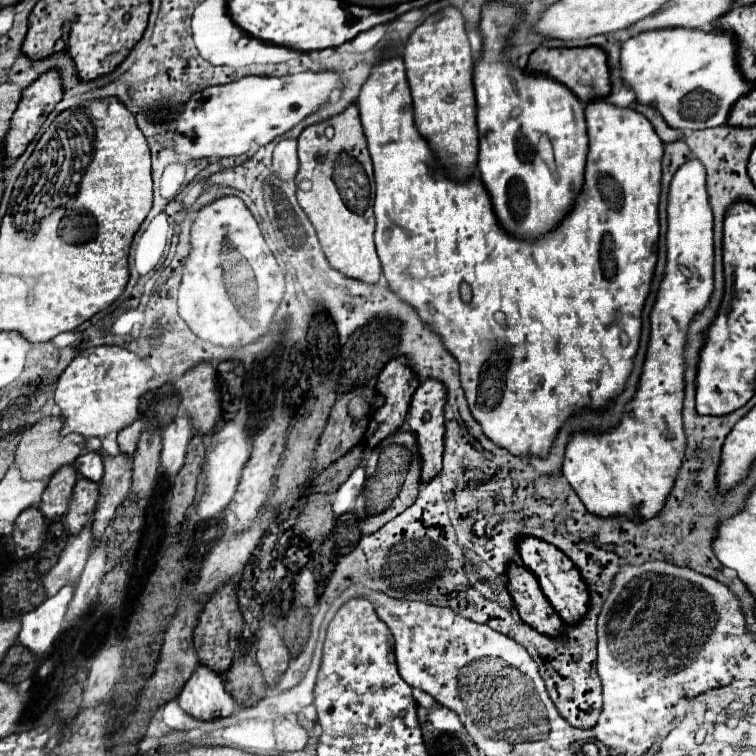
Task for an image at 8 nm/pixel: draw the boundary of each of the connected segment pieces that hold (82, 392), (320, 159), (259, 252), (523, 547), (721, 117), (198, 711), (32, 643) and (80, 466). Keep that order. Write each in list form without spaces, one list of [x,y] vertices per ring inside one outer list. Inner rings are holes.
[[[100,345],[82,351],[56,381],[54,401],[62,411],[62,435],[80,433],[84,437],[106,437],[118,433],[138,419],[140,397],[148,391],[152,369],[134,353],[116,345]]]
[[[354,103],[348,105],[342,113],[330,117],[330,125],[336,131],[332,139],[328,139],[324,135],[324,123],[308,125],[298,137],[300,171],[296,173],[296,179],[294,179],[298,203],[304,209],[304,213],[308,215],[308,219],[312,221],[330,265],[348,277],[354,277],[354,279],[360,279],[366,283],[376,283],[382,269],[380,269],[380,259],[378,259],[376,247],[374,247],[372,209],[366,207],[364,213],[356,213],[356,211],[348,209],[332,181],[332,165],[340,151],[348,151],[350,155],[354,155],[366,167],[366,173],[372,179],[372,161],[370,161],[370,153],[366,147],[366,137],[362,131],[358,107]]]
[[[224,195],[204,205],[192,223],[190,229],[190,255],[186,257],[184,275],[178,291],[178,309],[180,317],[188,327],[200,337],[214,345],[238,347],[256,341],[268,331],[272,315],[284,293],[284,275],[278,269],[274,255],[270,253],[260,227],[244,201],[236,195]]]
[[[520,535],[520,539],[516,541],[516,547],[522,563],[536,575],[544,595],[548,597],[552,607],[558,611],[558,615],[564,619],[564,623],[580,621],[588,609],[588,589],[586,589],[586,583],[580,579],[580,573],[574,567],[574,563],[558,547],[552,547],[550,543],[544,543],[542,539],[536,539],[536,537]]]
[[[664,29],[642,31],[622,43],[622,79],[636,91],[638,103],[650,105],[662,113],[674,129],[708,129],[728,121],[732,107],[742,95],[754,89],[740,75],[736,63],[736,35],[712,29]]]
[[[202,663],[182,687],[178,703],[188,715],[202,721],[226,717],[234,711],[234,699],[228,695],[222,675]]]
[[[68,583],[54,597],[48,597],[42,605],[22,615],[22,629],[18,633],[18,641],[36,655],[42,655],[58,637],[72,597],[74,585]]]
[[[90,451],[90,453],[84,453],[80,455],[76,461],[74,461],[74,467],[90,481],[100,481],[102,479],[102,465],[104,465],[104,459],[98,451]]]

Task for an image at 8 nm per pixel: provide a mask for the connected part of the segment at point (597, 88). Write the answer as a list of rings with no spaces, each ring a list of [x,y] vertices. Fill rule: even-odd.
[[[540,45],[530,55],[528,69],[564,83],[584,103],[592,101],[594,97],[608,97],[612,89],[608,55],[602,47],[596,47],[596,45],[590,45],[590,47],[544,47]]]

